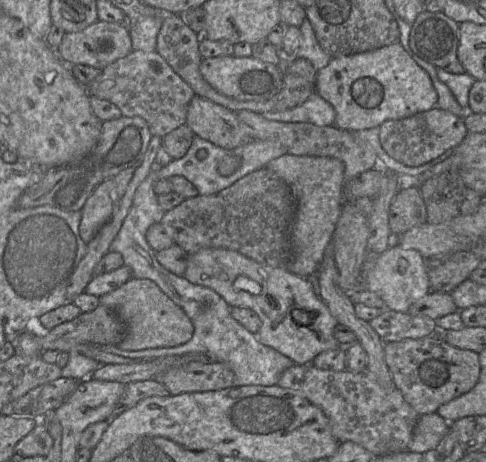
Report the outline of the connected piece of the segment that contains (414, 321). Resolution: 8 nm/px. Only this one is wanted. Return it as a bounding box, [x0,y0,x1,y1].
[368,310,438,343]

